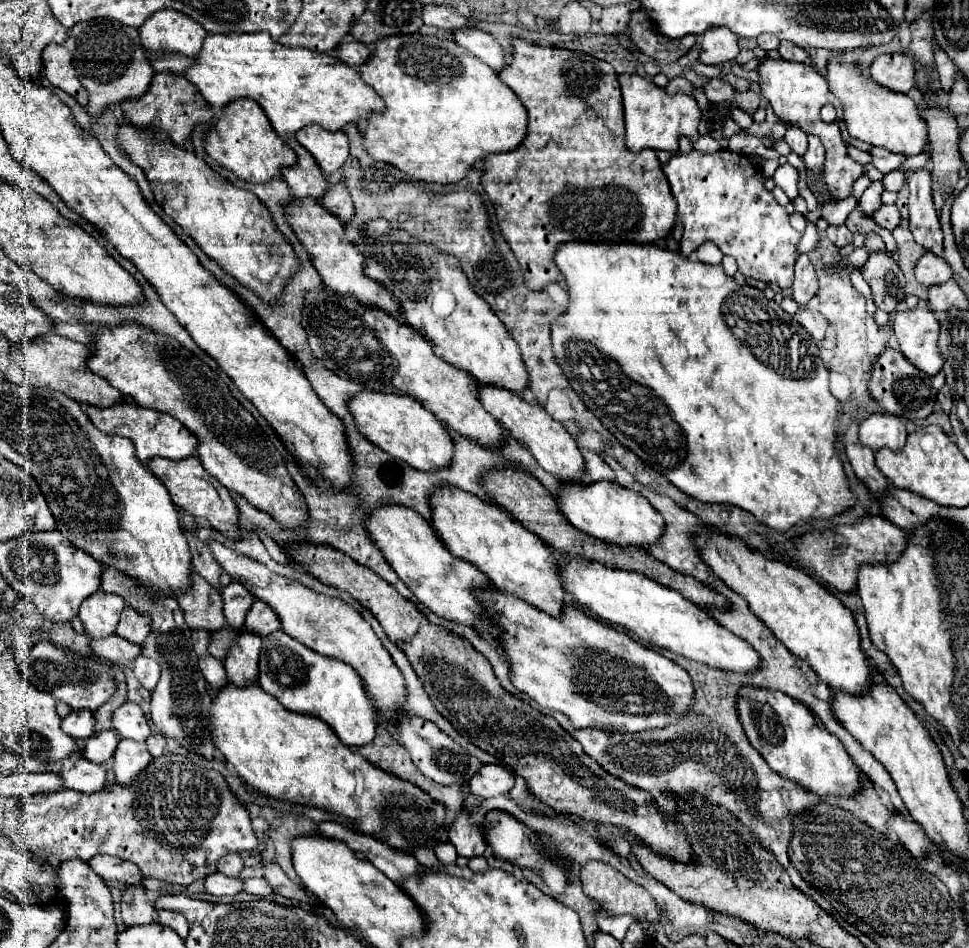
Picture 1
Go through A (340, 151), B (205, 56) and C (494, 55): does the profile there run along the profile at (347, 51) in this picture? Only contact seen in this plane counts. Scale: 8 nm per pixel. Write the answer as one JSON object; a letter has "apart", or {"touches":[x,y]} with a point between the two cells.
{"A":"apart","B":{"touches":[342,61]},"C":"apart"}

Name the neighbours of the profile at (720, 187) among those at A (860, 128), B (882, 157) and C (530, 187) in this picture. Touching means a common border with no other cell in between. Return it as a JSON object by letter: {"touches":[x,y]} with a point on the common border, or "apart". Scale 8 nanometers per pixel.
{"A":"apart","B":"apart","C":{"touches":[670,192]}}

